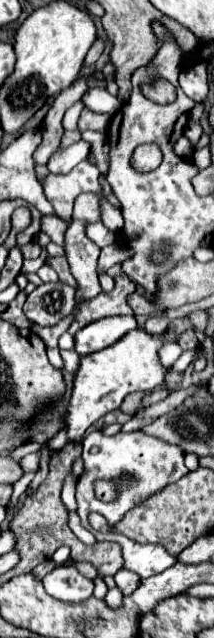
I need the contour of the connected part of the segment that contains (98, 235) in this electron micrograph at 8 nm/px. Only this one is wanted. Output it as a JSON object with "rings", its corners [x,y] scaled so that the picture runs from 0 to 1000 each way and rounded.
{"rings":[[[477,350],[421,353],[421,356],[411,356],[411,371],[421,371],[458,387],[495,387],[495,384],[523,384],[523,381],[542,378],[542,368],[514,365]]]}

